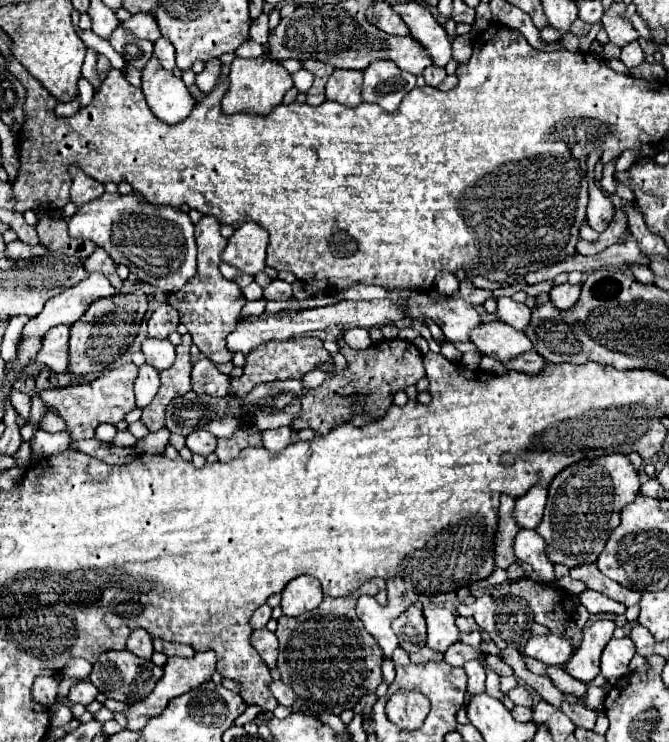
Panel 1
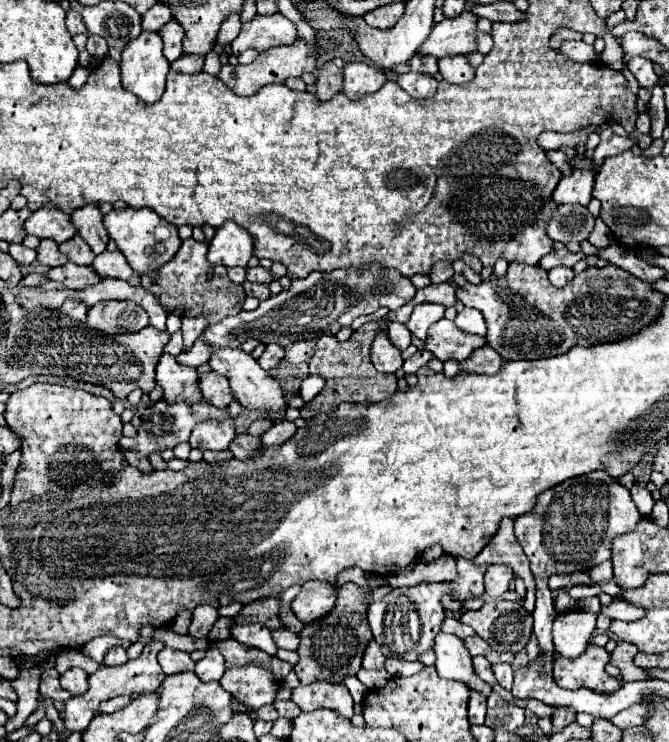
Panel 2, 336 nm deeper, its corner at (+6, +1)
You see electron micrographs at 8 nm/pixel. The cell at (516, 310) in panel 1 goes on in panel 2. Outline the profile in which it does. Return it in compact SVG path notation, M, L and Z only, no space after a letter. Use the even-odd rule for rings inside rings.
M464 309L464 311L460 311L458 315L456 315L456 319L454 319L454 323L456 323L456 327L460 327L462 331L466 331L466 333L472 333L472 335L486 335L486 323L484 323L484 317L482 317L482 313L480 311L476 311L476 309Z

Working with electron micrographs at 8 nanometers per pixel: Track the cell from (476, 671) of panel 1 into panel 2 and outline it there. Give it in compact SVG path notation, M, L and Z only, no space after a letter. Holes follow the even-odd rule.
M472 691L470 701L468 701L468 721L472 725L482 725L486 715L486 697L482 693Z

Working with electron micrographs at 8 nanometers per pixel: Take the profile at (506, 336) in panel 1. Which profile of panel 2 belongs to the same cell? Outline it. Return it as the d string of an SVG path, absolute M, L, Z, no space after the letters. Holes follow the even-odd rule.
M440 319L438 323L430 325L428 337L426 337L426 349L440 361L462 361L466 359L474 349L484 347L486 339L480 335L470 335L460 331L454 321Z

